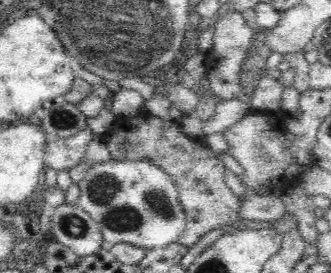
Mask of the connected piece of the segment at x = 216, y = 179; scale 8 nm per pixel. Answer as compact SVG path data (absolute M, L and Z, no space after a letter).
M148 113L133 117L117 117L112 128L102 136L116 160L150 159L154 165L164 169L170 179L176 181L180 193L180 205L186 213L186 226L177 241L180 246L191 248L207 232L220 229L240 219L241 199L226 185L224 162L203 139L192 139L186 135L179 122L167 121Z

